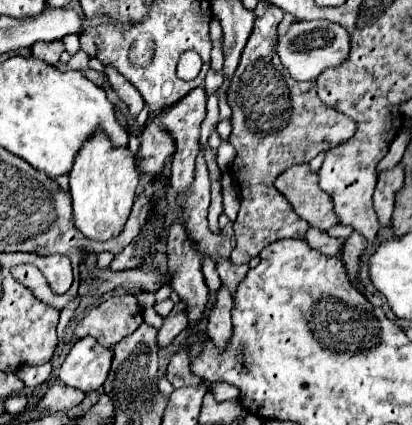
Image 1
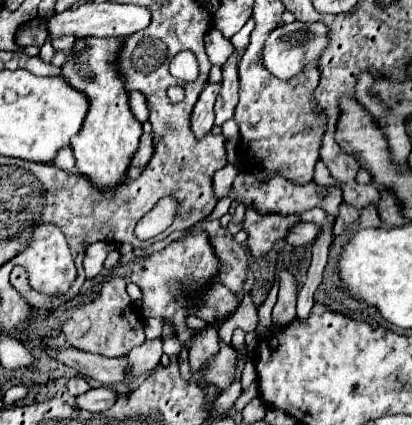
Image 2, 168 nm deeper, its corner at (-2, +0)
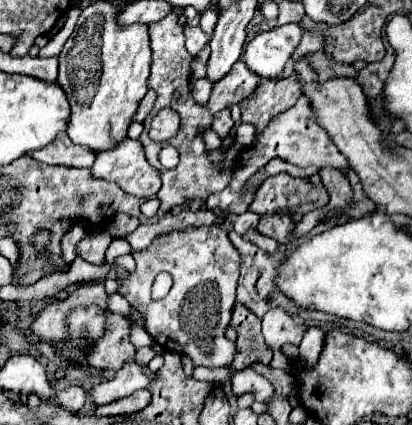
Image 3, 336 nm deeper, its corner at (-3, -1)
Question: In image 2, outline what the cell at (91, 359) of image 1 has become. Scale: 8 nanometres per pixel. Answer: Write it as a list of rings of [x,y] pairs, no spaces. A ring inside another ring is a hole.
[[[72,376],[72,378],[68,380],[68,392],[70,392],[72,396],[80,396],[80,394],[84,394],[84,392],[88,392],[88,390],[90,390],[90,384],[88,384],[88,380],[82,378],[82,376]]]

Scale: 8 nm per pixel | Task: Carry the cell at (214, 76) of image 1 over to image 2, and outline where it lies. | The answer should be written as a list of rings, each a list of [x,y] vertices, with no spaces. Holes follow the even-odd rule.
[[[212,28],[206,34],[206,52],[208,52],[208,58],[214,66],[222,66],[226,62],[226,58],[230,56],[232,48],[234,48],[232,42],[226,40],[218,28]]]

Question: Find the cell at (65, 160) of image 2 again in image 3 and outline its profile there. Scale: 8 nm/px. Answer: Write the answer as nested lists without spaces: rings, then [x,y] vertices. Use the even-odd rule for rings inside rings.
[[[63,133],[57,135],[47,147],[33,151],[33,159],[47,165],[65,165],[65,167],[91,167],[95,161],[95,151],[87,151],[87,147],[79,147],[71,143],[71,139]]]

